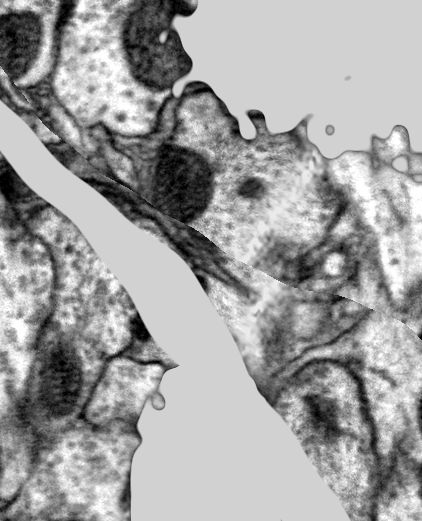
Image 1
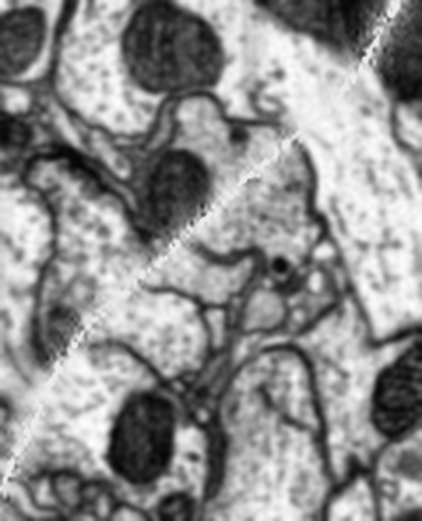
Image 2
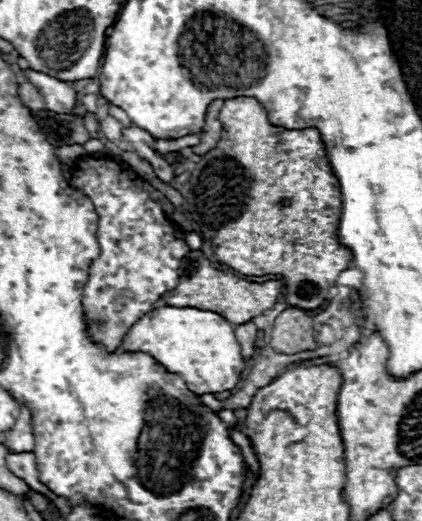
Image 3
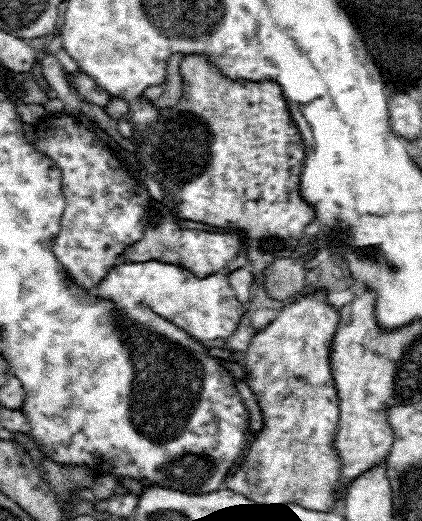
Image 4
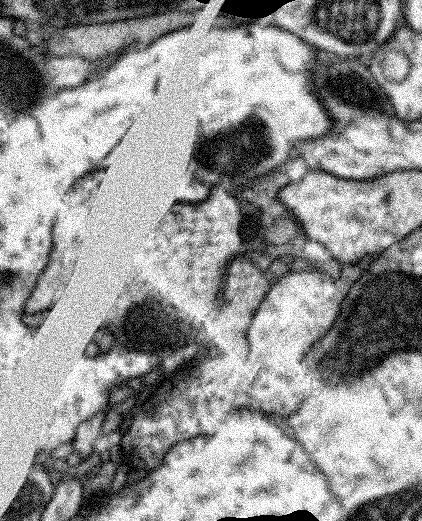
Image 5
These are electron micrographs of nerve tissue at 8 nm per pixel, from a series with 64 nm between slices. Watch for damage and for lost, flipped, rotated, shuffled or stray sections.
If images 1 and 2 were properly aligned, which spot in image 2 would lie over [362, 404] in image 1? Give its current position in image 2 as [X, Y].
[314, 395]

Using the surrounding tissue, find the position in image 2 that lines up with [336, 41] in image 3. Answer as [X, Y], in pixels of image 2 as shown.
[287, 35]

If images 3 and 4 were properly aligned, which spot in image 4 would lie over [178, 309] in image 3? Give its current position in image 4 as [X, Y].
[144, 263]

